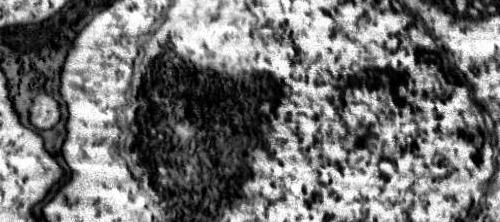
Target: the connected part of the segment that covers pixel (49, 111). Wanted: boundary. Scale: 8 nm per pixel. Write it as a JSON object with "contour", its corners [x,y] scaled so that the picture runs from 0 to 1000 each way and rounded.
{"contour":[[[76,423],[60,486],[60,532],[76,586],[104,577],[120,541],[120,468],[100,423]]]}

